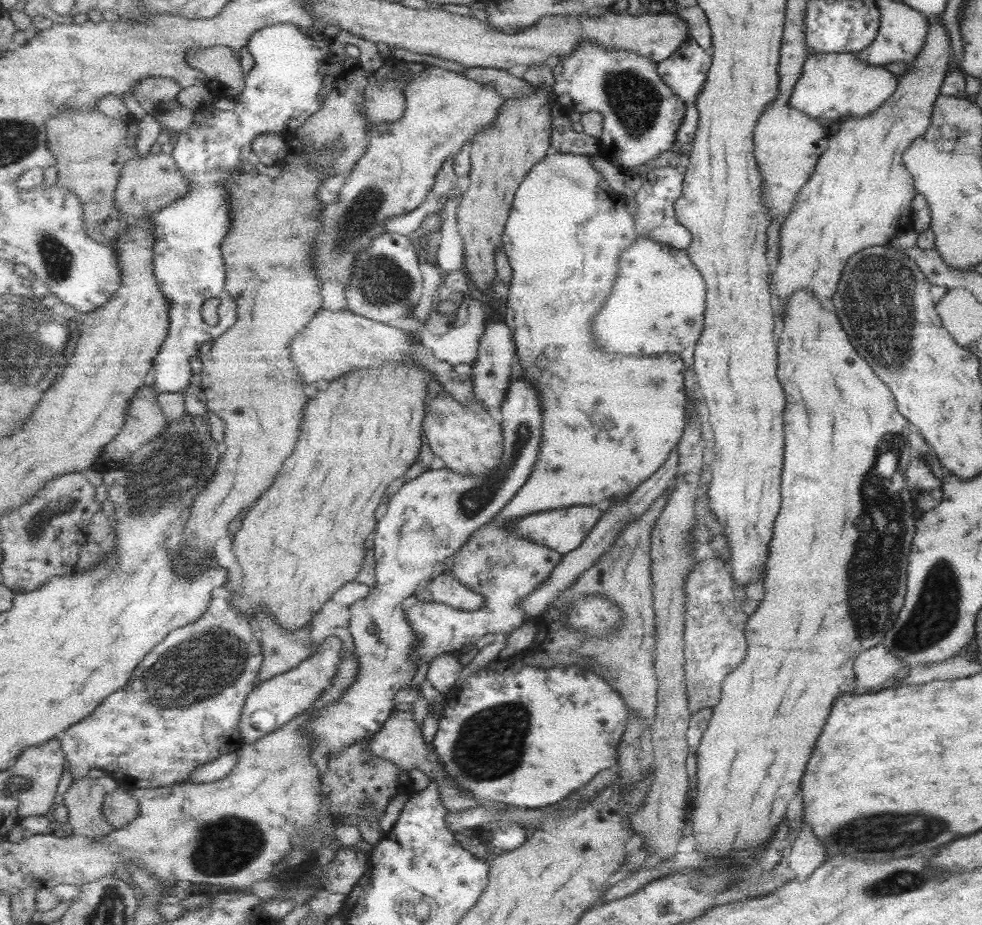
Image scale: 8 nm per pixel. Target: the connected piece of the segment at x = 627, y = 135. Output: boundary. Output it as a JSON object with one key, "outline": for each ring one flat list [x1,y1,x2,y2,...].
{"outline":[[584,40,571,57,555,61,552,69,558,108,565,113,582,115,595,111,603,114,604,131,599,138,602,154,618,164,626,174,636,172,642,163,650,162,675,147,687,107,659,76,658,64,649,57,605,49,592,40]]}

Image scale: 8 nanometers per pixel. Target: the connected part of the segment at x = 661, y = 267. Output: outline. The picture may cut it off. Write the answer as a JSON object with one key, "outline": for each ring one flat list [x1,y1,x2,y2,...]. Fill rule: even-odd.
{"outline":[[639,235,636,243,622,252,618,280,619,284,615,284,615,296,607,300,607,308,603,308,603,312,595,318,593,331,599,344,607,352,627,356,675,353,686,361,686,368,692,368,694,346,702,329,705,310,705,283,694,264,691,264,689,253]]}

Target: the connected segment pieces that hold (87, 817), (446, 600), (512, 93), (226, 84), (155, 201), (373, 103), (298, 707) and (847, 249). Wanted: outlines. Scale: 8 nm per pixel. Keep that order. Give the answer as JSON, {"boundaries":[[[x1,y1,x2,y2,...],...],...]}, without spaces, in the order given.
{"boundaries":[[[109,774,97,778,87,775,72,781,63,794,63,804,68,808,73,834,97,839,114,831,102,810,107,793,119,786]],[[444,567,431,580,427,580,413,594,412,600,442,601,443,604,448,604,459,610,479,610,483,606,484,598,473,590,469,590,445,569,447,568]],[[481,66,465,67,461,72,467,78,480,82,481,84,491,84,497,92,502,93,504,97,519,98,530,94,534,90,531,83,523,78,517,78,503,69,485,68]],[[230,46,189,48,187,63,205,74,205,81,217,96,236,98,246,87,240,52]],[[149,153,128,160,122,168,115,200,119,209,132,220,143,220,146,216,159,212,162,208,185,197,192,189,192,184,183,176,172,154]],[[375,73,368,78,363,92,363,105,368,109,366,118,375,125,401,120,408,107,404,91,406,82,403,79,380,81]],[[331,635,321,643,313,656,302,661,299,666,292,668,290,672,275,676,274,679,266,680,262,684,259,682,259,685,247,697,246,706,244,706,242,712,240,728,246,743,253,744,257,742,257,738,260,738,260,736,257,736,257,726,249,722,251,714,255,714,259,710,273,712,275,714,273,718,277,718,275,730,280,730,281,726,290,723,291,720,302,715,319,702,339,673,338,666,342,659,341,646,343,646,343,642,337,636]],[[940,16,927,22,925,42,911,63,906,64,911,69,907,69,905,75,896,76,893,94,873,112,865,116,849,115,839,122,837,133,828,136,828,147,819,155,807,182,799,188,791,212,783,219,778,230,777,265,770,278,774,281,779,310,783,310,792,292,802,288,808,288,819,302,829,302,839,282,841,266,852,254,868,246,890,245,898,233,912,230,910,202,916,190,911,175,904,167,903,154,909,143,926,131,933,101,939,95,939,87,953,60,950,39]]]}

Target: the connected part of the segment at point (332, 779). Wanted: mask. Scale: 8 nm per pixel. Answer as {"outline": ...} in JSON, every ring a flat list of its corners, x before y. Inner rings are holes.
{"outline":[[372,736,360,740,330,758,323,782,330,787,328,802,333,814,347,816,349,825,358,826,363,820,379,819,385,814,391,800,399,794,413,795,416,790,407,770,399,765,375,756,369,749],[368,804,368,805,367,805]]}

